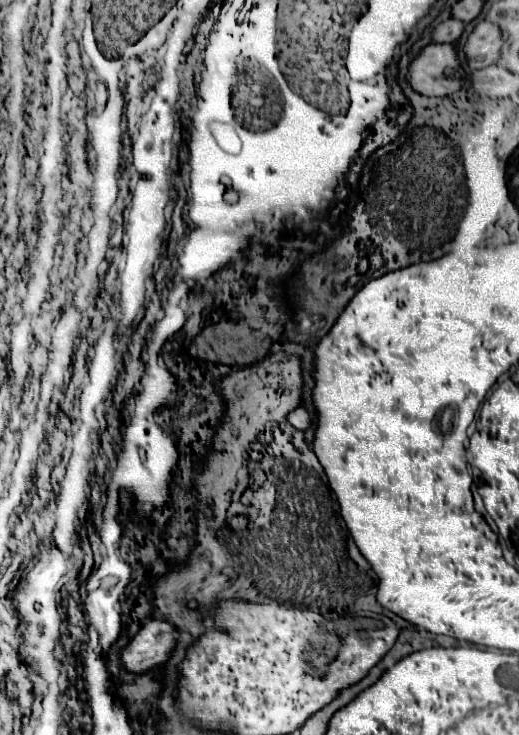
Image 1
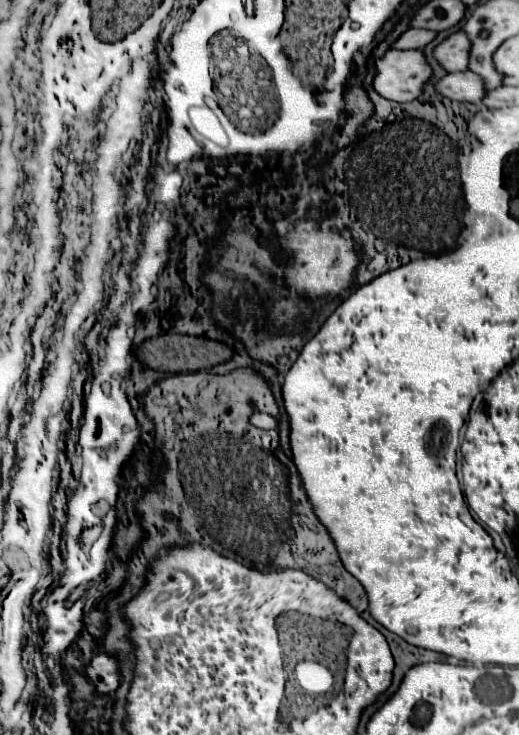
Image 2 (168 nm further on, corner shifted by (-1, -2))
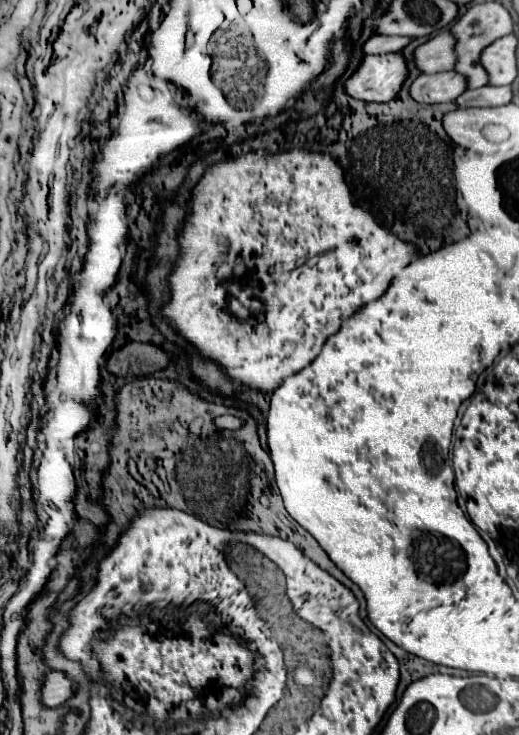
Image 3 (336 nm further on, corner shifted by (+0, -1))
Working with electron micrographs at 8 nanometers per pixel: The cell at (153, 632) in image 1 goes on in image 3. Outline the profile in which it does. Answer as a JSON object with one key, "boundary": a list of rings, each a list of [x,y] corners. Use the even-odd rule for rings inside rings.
{"boundary":[[[51,671],[47,673],[47,679],[43,683],[41,695],[43,695],[43,705],[47,707],[61,707],[69,699],[73,699],[77,693],[77,685],[73,679],[67,677],[63,671]]]}

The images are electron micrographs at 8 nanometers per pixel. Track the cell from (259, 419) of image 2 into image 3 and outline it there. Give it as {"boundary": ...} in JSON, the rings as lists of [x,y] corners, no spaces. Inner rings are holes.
{"boundary":[[[223,415],[223,417],[215,419],[215,425],[221,429],[239,429],[245,425],[245,421],[239,417],[233,417],[233,415]]]}

